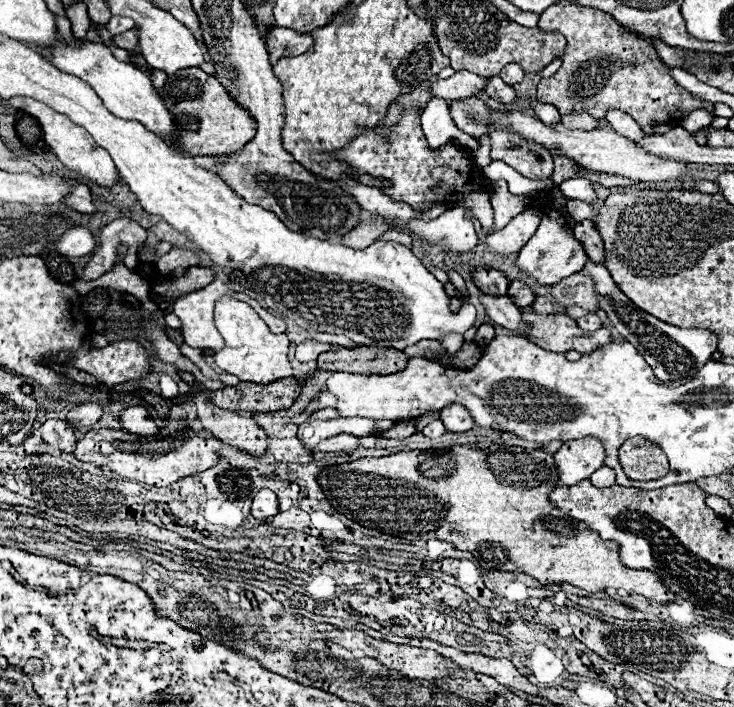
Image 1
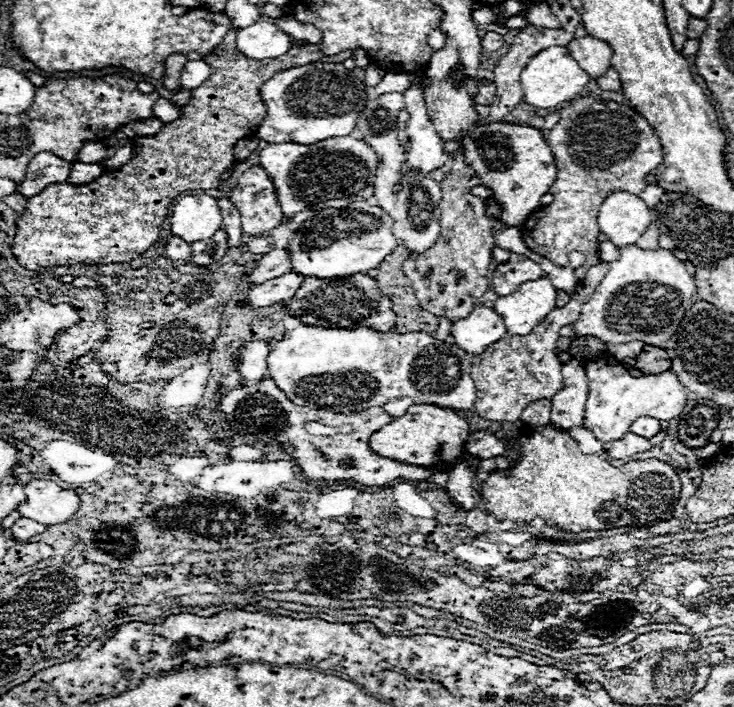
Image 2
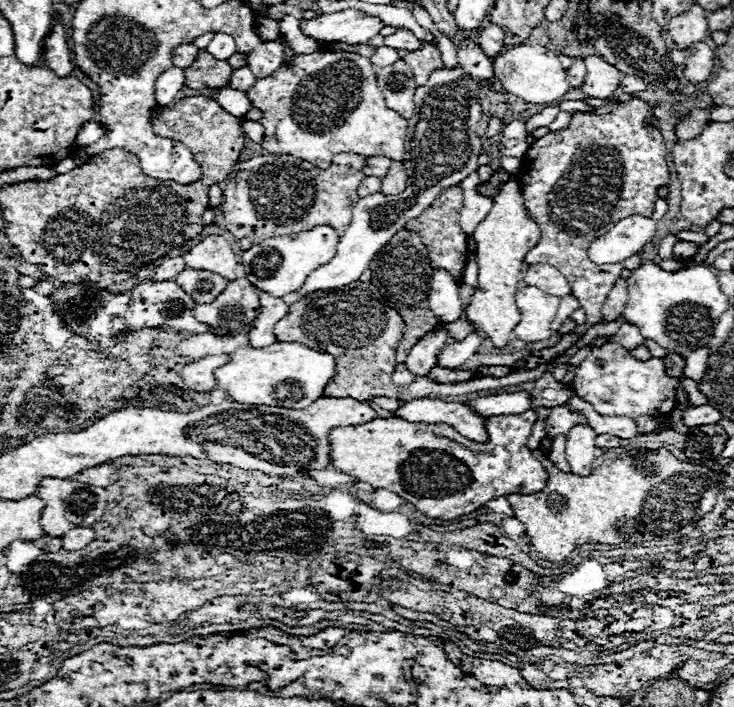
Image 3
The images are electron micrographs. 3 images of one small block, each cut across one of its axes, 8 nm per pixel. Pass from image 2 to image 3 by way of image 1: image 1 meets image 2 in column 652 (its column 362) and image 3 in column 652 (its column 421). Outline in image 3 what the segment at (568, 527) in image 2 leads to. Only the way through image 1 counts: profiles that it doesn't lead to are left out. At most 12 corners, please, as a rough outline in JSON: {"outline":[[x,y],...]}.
{"outline":[[666,448],[604,452],[506,496],[540,558],[686,536],[718,476]]}

